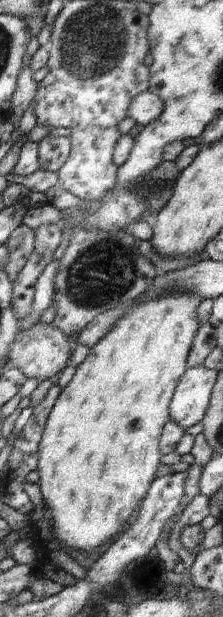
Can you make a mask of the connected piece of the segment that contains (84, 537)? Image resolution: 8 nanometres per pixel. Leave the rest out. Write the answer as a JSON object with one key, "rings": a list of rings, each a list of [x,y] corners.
{"rings":[[[173,292],[173,294],[157,296],[157,298],[151,298],[151,300],[143,302],[143,304],[133,306],[115,324],[115,328],[111,328],[109,334],[93,350],[89,350],[89,356],[85,358],[85,362],[81,366],[77,366],[77,372],[75,372],[73,380],[69,382],[69,386],[59,396],[59,400],[57,400],[53,412],[51,412],[51,418],[49,418],[49,424],[47,424],[47,430],[45,430],[45,438],[41,442],[41,464],[39,464],[39,470],[37,470],[41,474],[39,488],[41,488],[41,494],[45,498],[45,508],[51,514],[51,520],[55,522],[53,524],[53,532],[55,532],[55,538],[57,538],[59,544],[63,544],[63,546],[67,546],[71,550],[79,550],[79,552],[87,552],[87,550],[95,552],[97,548],[107,544],[111,538],[119,536],[123,532],[123,528],[127,528],[131,516],[135,516],[135,512],[141,508],[141,504],[145,502],[147,494],[151,492],[151,486],[157,480],[157,474],[159,474],[159,468],[161,468],[163,432],[167,428],[167,422],[173,420],[171,404],[175,400],[175,392],[179,388],[179,380],[187,372],[187,356],[191,352],[193,340],[195,340],[197,330],[199,330],[197,306],[201,302],[203,302],[203,298],[199,294],[195,294],[195,292]]]}

